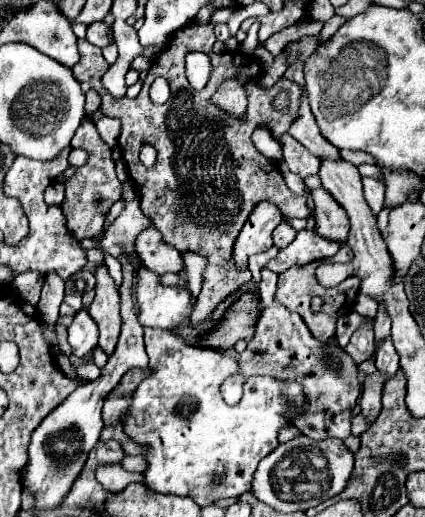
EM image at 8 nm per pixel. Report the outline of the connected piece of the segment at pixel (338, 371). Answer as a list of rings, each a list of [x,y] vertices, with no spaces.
[[[262,269],[262,315],[256,323],[254,337],[238,357],[238,373],[228,377],[220,385],[220,393],[228,405],[236,405],[242,397],[242,385],[252,375],[274,377],[278,381],[296,381],[302,385],[308,409],[292,413],[292,425],[298,427],[302,435],[314,441],[330,437],[346,439],[350,435],[352,409],[356,407],[362,391],[358,363],[334,339],[328,339],[326,343],[316,341],[302,317],[294,311],[288,311],[282,303],[276,301],[276,281],[276,273]]]

